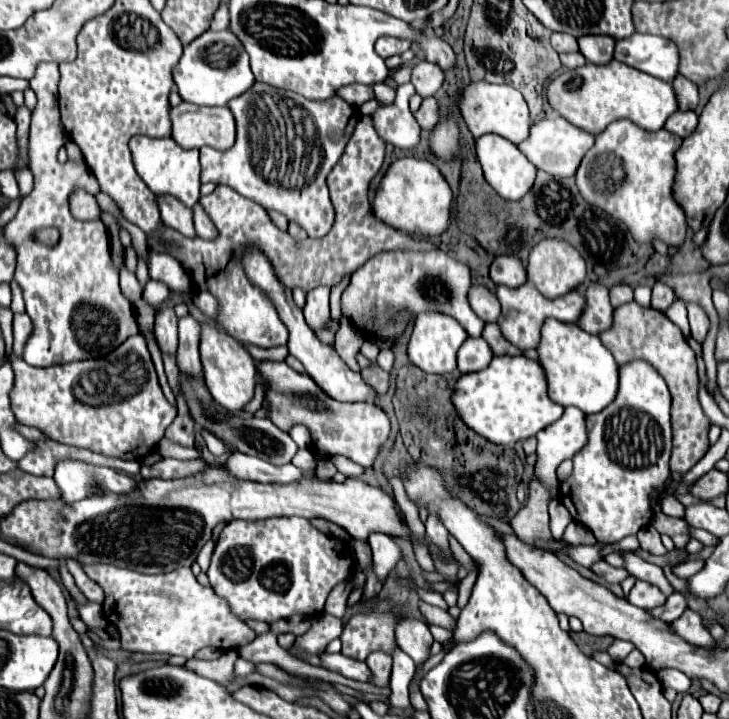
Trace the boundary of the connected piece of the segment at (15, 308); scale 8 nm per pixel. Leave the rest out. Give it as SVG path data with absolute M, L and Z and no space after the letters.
M12 280L12 304L10 304L10 310L14 312L14 314L18 314L18 312L24 312L24 300L22 300L22 296L20 296L20 286Z

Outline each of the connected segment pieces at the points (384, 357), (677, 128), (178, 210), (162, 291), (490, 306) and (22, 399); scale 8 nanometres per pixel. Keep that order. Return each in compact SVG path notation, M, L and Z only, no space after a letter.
M384 348L384 350L378 354L376 364L378 364L382 370L390 372L390 370L392 370L392 364L394 364L394 354L392 354L392 350L390 350L390 348Z
M678 110L678 112L674 112L674 114L666 120L664 128L666 128L668 132L680 136L680 138L686 138L686 136L690 136L690 134L694 132L696 124L698 124L698 116L696 116L692 110L688 110L688 112L680 112L680 110Z
M156 196L158 208L160 208L160 218L166 226L178 230L180 234L194 238L196 232L192 228L192 210L180 204L180 200L172 196Z
M150 280L150 282L146 284L146 288L144 288L144 296L142 296L142 298L144 298L148 304L158 306L158 304L164 302L168 296L170 296L170 290L168 290L168 286L166 286L164 282L154 282L154 280Z
M472 286L468 292L468 302L476 316L484 322L496 322L500 316L500 304L496 296L484 286Z
M142 334L130 336L120 348L96 360L32 368L12 354L10 362L16 374L10 410L16 422L38 428L54 442L86 448L110 458L142 460L156 448L176 418L176 408L162 394Z

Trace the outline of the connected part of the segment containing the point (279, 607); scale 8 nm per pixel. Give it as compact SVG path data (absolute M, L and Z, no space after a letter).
M268 518L254 522L232 520L220 532L206 576L216 596L228 602L230 612L238 620L260 620L272 624L294 614L320 616L332 588L352 576L352 554L342 540L336 540L316 530L306 518Z

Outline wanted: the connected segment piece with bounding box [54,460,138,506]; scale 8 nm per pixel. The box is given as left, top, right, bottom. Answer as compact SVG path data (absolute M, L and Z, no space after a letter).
M62 460L56 466L54 474L56 486L60 486L60 500L64 506L70 506L90 494L92 488L102 486L110 492L116 494L128 494L136 490L138 482L132 476L126 476L122 472L116 472L112 468L102 468L102 466L92 466L86 462L78 460Z

